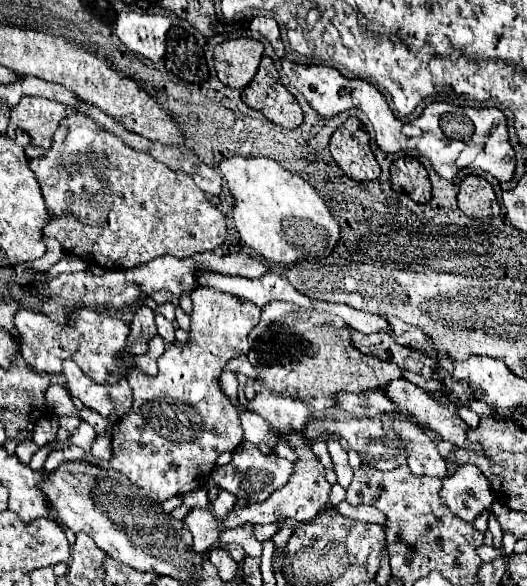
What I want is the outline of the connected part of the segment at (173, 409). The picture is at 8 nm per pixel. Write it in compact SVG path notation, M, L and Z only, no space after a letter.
M196 287L192 293L194 309L190 313L188 341L184 345L166 347L164 355L158 359L158 375L150 377L142 371L132 371L128 383L134 389L134 405L124 419L120 419L112 429L112 459L106 464L97 463L97 458L87 454L81 448L70 445L53 451L46 459L43 469L51 472L62 463L81 460L97 464L104 469L114 469L126 475L134 485L138 485L152 501L162 503L174 495L186 495L194 489L204 487L210 473L216 467L216 459L224 451L234 451L238 443L244 441L244 431L240 431L240 411L246 411L244 405L234 407L230 399L220 389L220 375L226 363L240 353L248 353L248 335L260 319L260 307L252 305L248 299L238 299L220 289Z

